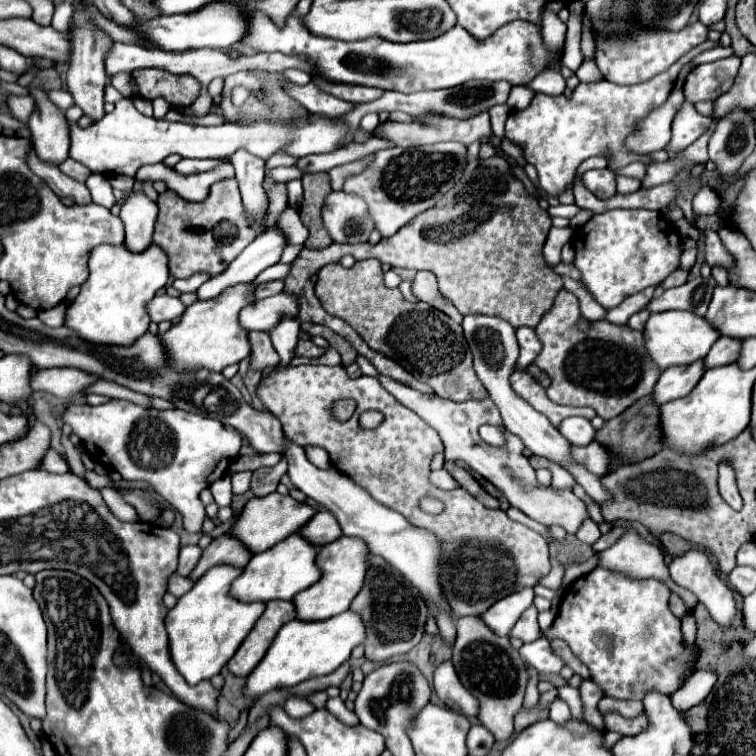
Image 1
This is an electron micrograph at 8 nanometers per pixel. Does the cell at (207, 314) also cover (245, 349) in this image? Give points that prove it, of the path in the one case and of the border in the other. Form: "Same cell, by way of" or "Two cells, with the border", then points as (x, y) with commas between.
Same cell, by way of (233, 342)

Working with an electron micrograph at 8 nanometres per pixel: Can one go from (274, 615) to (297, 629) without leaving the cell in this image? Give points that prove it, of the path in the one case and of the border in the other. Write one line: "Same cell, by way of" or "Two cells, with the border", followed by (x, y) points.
Two cells, with the border (246, 677), (263, 660), (273, 640), (277, 637), (279, 630), (287, 622), (296, 619)

